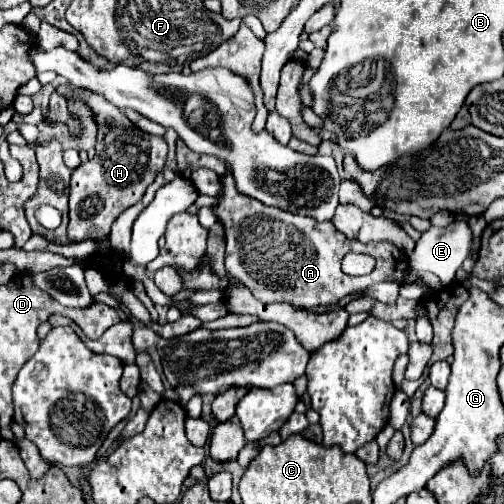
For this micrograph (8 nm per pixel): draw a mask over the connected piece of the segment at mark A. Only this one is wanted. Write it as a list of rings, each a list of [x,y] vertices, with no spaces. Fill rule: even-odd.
[[[228,169],[221,180],[224,190],[214,214],[218,214],[218,220],[226,232],[226,270],[260,302],[288,302],[296,307],[310,308],[320,304],[336,304],[346,294],[362,292],[366,286],[378,282],[402,282],[408,260],[394,244],[362,244],[346,238],[330,222],[316,222],[314,218],[264,206],[234,188],[234,178]],[[348,252],[374,256],[376,268],[365,276],[346,276],[340,270],[340,262]]]

